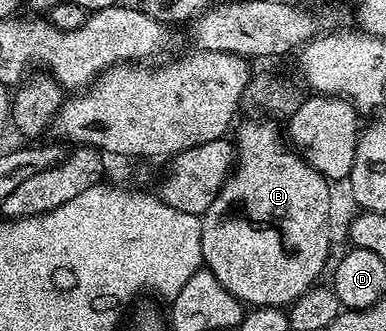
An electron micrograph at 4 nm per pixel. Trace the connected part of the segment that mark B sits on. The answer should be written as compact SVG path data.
M265 121L269 122L243 126L234 131L237 165L227 175L216 199L201 215L201 252L203 266L211 270L240 302L251 308L287 308L320 281L319 273L327 266L327 257L331 254L327 229L331 226L332 183L284 141L280 127L278 130L274 121Z

